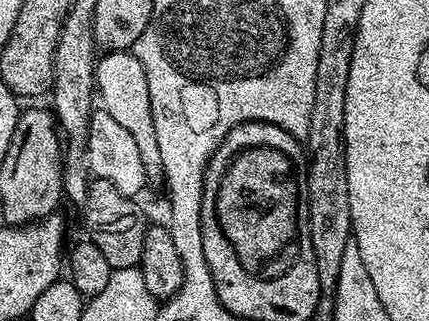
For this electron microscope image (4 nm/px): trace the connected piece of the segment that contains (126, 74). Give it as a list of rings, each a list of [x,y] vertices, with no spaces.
[[[107,51],[96,63],[96,91],[100,96],[101,110],[107,111],[136,141],[140,149],[140,161],[144,161],[144,173],[151,180],[162,179],[160,145],[156,145],[156,125],[152,121],[152,101],[148,97],[148,81],[144,65],[130,51]]]

